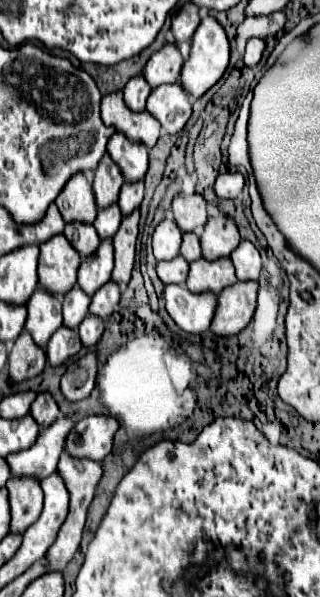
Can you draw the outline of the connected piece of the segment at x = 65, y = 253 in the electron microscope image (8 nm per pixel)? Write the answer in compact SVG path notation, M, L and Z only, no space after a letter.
M51 238L51 242L39 246L39 284L53 296L63 296L77 282L77 268L81 264L79 254L67 246L67 238Z

